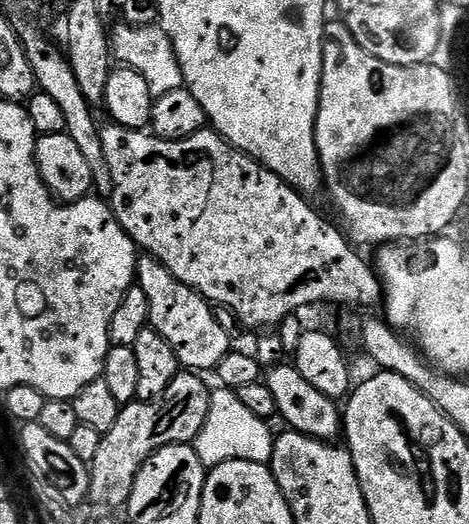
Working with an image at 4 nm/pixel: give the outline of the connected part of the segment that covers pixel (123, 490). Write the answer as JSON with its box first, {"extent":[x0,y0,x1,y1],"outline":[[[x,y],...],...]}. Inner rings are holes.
{"extent":[89,372,212,507],"outline":[[[180,372],[173,380],[173,384],[169,384],[169,388],[165,388],[165,392],[160,398],[155,398],[151,402],[136,400],[126,403],[120,409],[117,424],[113,424],[113,428],[109,428],[109,432],[103,435],[101,448],[97,448],[97,456],[89,463],[91,471],[89,498],[92,503],[95,501],[99,506],[126,507],[129,492],[133,492],[133,480],[137,480],[137,472],[141,472],[141,464],[145,464],[145,460],[149,460],[149,456],[153,456],[153,452],[166,446],[194,443],[205,424],[205,416],[209,416],[212,392],[212,387],[206,386],[199,378],[202,377],[195,372]]]}

